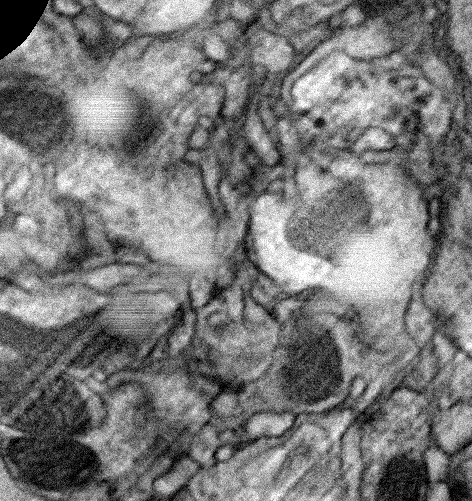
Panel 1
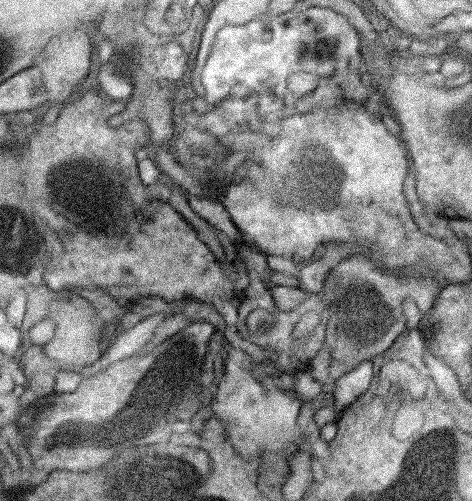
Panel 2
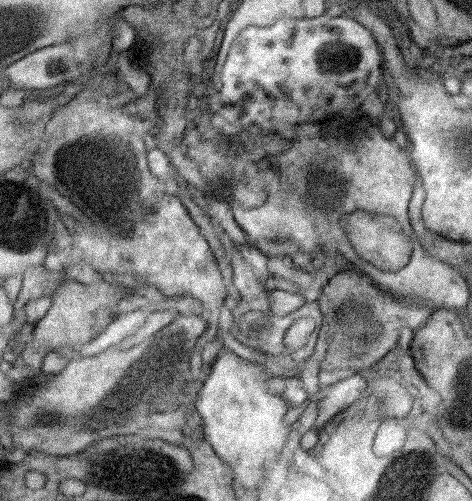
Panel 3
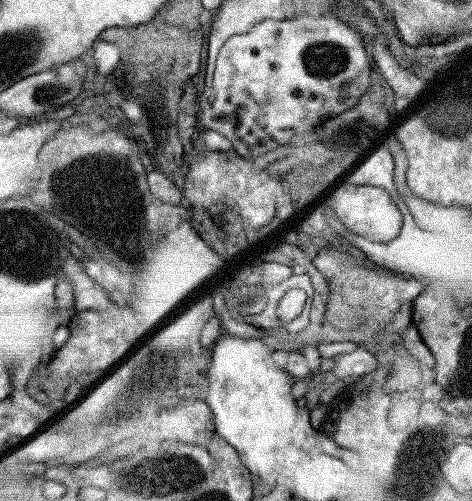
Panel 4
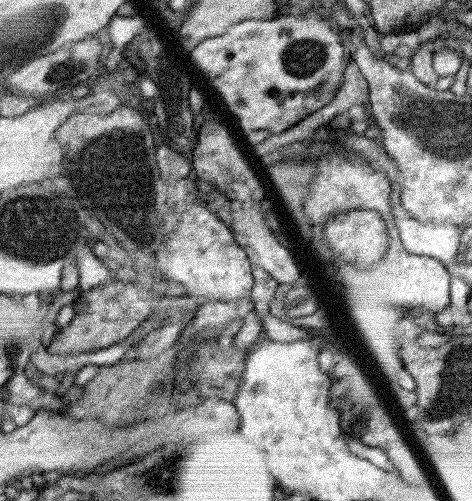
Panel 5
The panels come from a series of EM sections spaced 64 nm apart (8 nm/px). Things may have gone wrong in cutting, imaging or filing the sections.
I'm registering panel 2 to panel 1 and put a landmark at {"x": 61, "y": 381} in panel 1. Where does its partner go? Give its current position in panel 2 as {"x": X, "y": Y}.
{"x": 151, "y": 451}

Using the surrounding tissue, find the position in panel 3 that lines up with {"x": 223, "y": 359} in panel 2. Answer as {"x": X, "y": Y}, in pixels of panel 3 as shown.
{"x": 212, "y": 357}

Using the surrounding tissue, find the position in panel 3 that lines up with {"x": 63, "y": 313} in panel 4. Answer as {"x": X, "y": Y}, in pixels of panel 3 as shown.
{"x": 51, "y": 282}

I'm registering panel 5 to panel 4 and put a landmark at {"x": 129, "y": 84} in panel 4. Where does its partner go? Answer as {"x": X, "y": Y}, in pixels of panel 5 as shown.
{"x": 144, "y": 59}

